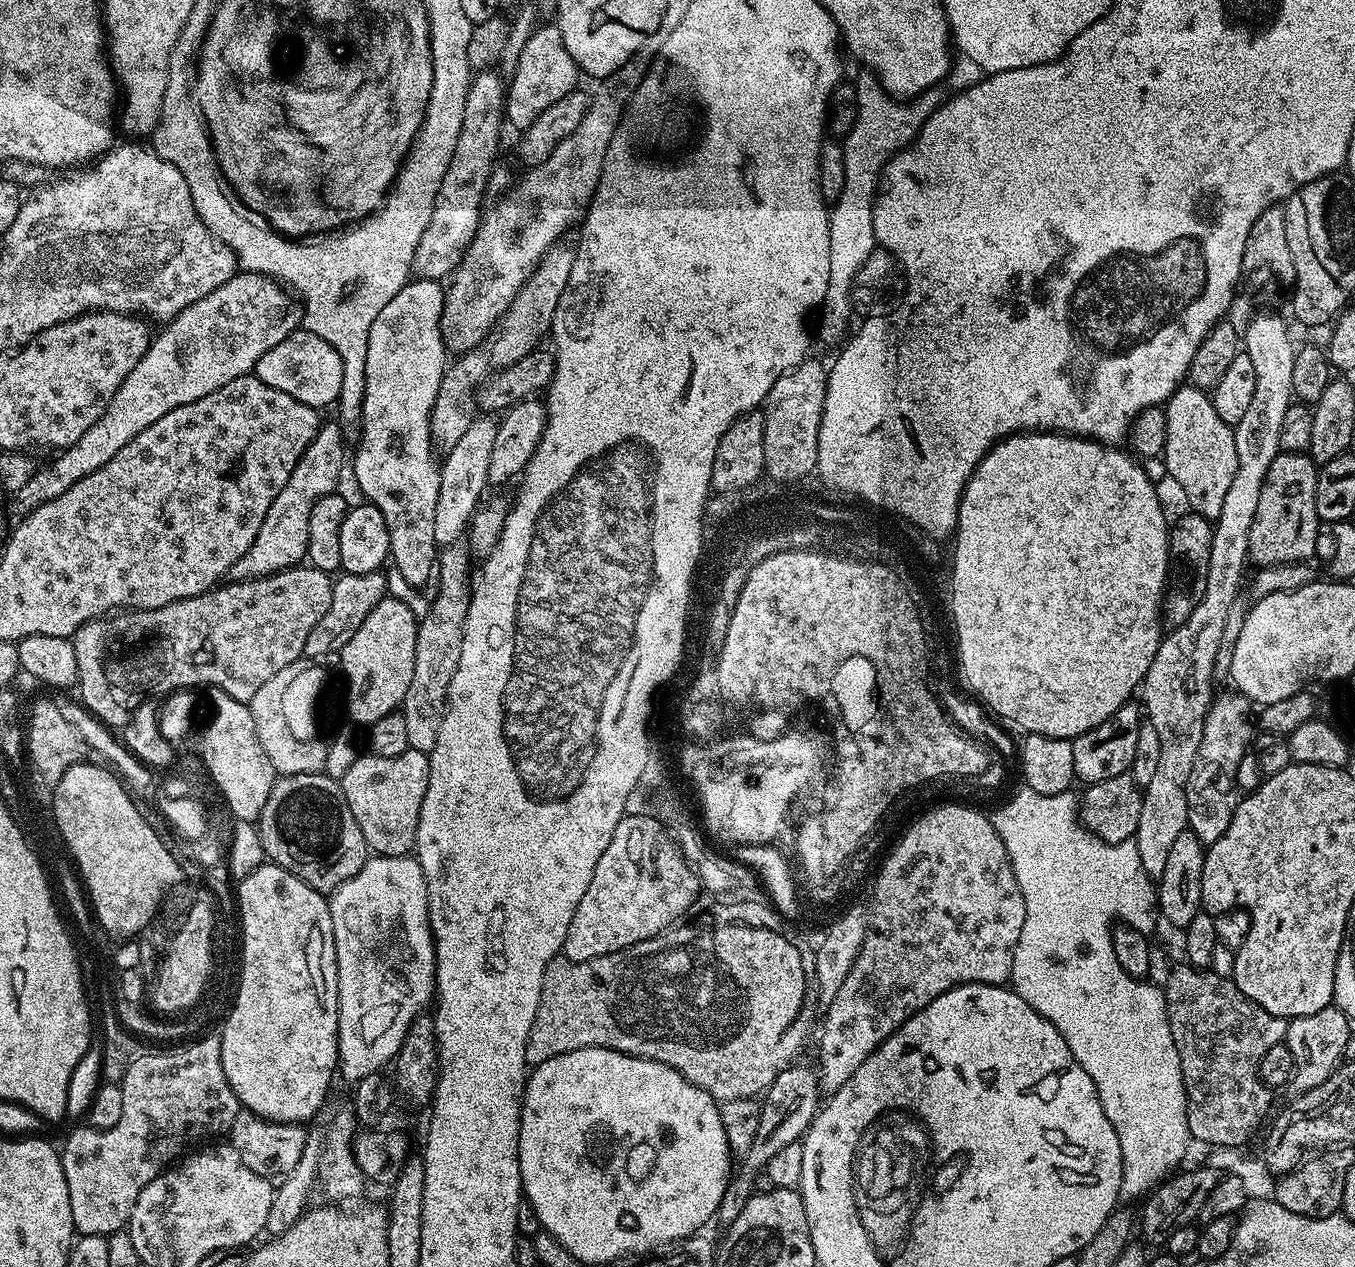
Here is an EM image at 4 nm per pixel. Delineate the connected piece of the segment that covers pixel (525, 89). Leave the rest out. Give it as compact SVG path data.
M555 22L541 23L533 30L530 38L519 55L518 66L506 84L506 99L503 104L503 115L507 123L517 130L523 130L535 122L549 106L554 106L566 94L577 91L576 76L578 69L566 42L562 42L562 30Z

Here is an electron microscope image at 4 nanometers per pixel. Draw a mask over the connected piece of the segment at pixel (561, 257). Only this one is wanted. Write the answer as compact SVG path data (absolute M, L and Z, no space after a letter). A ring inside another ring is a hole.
M557 242L540 260L534 274L518 290L514 302L510 304L495 328L488 333L488 339L480 347L463 353L459 358L447 365L444 377L438 386L438 398L434 398L434 406L430 416L432 427L432 443L441 453L447 454L466 434L472 425L474 416L474 393L485 380L493 375L495 364L507 366L529 356L537 347L540 339L549 335L554 310L558 306L558 298L562 298L562 290L566 290L566 282L570 282L570 266L574 266L576 249L571 243Z

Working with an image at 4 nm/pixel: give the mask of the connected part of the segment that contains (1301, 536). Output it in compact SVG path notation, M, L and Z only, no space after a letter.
M1281 451L1275 456L1263 482L1262 495L1258 498L1258 511L1254 513L1254 522L1250 526L1248 558L1253 565L1265 568L1275 564L1298 564L1311 561L1315 557L1318 530L1322 523L1314 506L1318 472L1319 467L1307 453Z

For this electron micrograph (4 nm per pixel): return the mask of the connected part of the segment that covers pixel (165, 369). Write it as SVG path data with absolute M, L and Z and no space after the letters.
M242 270L167 321L164 330L151 339L146 354L126 376L98 422L78 442L63 449L56 460L37 467L26 485L14 493L11 500L17 517L27 516L38 506L64 494L86 474L100 469L163 414L213 393L234 378L249 375L262 354L301 325L301 305L286 291L271 276Z

